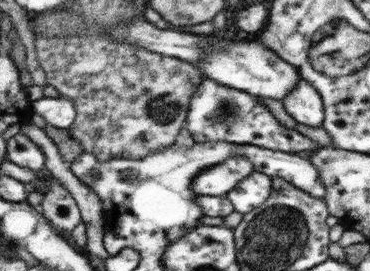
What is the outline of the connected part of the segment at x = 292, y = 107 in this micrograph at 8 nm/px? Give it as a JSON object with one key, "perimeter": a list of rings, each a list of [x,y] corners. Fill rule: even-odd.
{"perimeter":[[[300,79],[297,87],[281,101],[285,111],[298,123],[309,127],[319,127],[324,122],[322,97],[304,79]]]}

